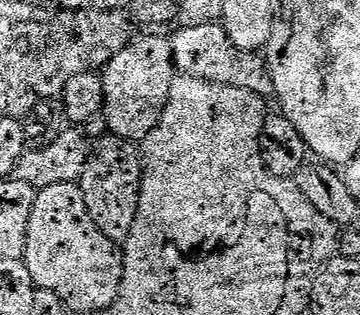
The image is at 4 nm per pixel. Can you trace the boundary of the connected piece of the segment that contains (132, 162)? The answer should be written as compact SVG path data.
M108 136L106 140L100 149L98 146L92 152L77 184L85 195L85 207L89 207L89 215L93 223L97 223L101 235L105 235L110 241L123 243L133 231L137 219L143 186L143 158L138 144L112 136Z

